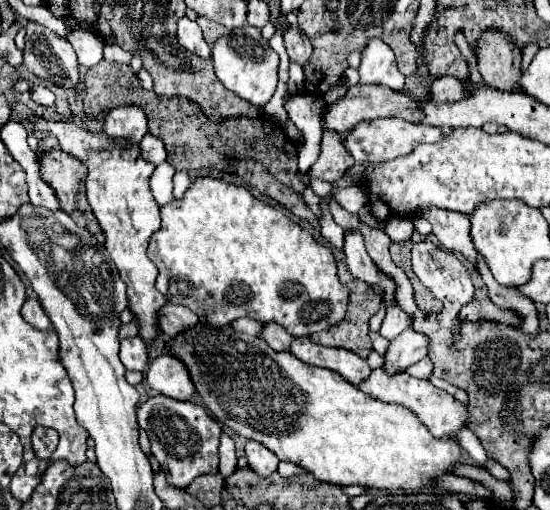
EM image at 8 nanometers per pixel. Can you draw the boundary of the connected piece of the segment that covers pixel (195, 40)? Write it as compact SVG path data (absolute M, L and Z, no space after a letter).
M182 17L178 21L176 37L178 37L178 43L184 49L188 49L190 53L194 53L194 55L198 55L202 59L210 57L210 45L204 41L202 31L200 31L200 27L198 27L196 21L190 21L188 17Z

